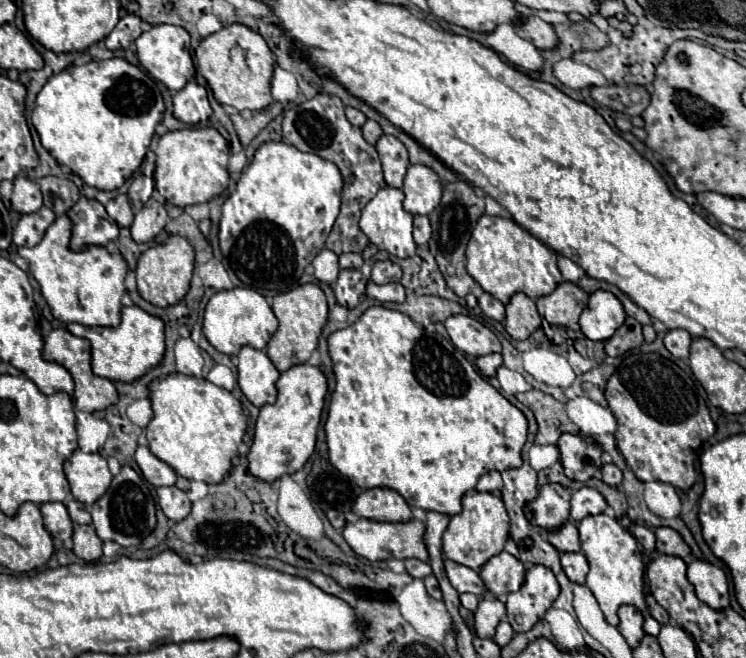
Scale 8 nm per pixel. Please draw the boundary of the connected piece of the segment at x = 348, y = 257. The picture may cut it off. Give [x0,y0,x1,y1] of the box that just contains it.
[340,253,364,269]

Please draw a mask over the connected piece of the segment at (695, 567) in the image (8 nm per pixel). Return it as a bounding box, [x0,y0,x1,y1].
[688,561,728,611]

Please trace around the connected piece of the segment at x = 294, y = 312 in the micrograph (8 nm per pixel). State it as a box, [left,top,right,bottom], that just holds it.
[266,283,328,373]

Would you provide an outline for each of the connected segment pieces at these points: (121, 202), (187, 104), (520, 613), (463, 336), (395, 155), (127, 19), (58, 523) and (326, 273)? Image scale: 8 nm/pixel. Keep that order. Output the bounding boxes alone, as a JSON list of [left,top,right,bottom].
[[106,195,134,227],[174,81,212,125],[506,565,560,631],[444,315,502,357],[376,135,408,187],[104,15,142,51],[40,503,72,541],[312,249,340,285]]

